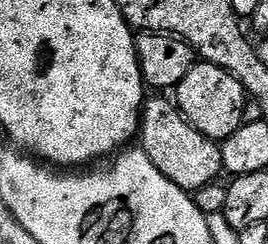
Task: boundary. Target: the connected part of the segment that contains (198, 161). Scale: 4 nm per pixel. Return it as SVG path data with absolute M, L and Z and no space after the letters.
M151 95L142 109L140 147L152 158L156 170L160 170L164 178L176 182L176 186L186 192L199 192L204 186L215 183L221 177L218 175L223 175L222 149L187 122L173 99L165 100L162 96L165 95Z

